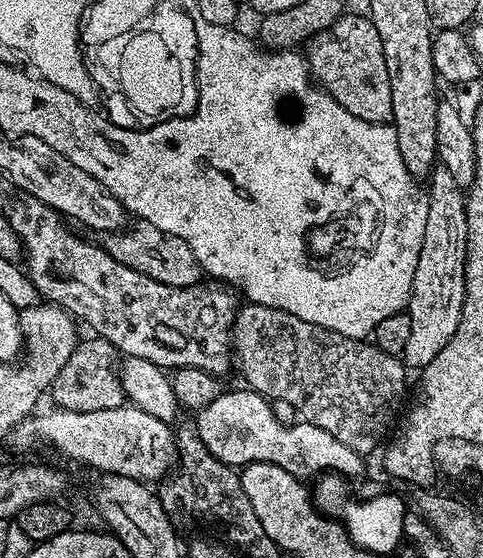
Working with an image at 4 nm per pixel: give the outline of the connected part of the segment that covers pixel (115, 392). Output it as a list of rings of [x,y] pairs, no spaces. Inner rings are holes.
[[[89,336],[86,342],[85,339],[78,341],[75,352],[71,352],[67,363],[63,364],[62,371],[55,376],[51,387],[52,394],[56,407],[71,412],[97,412],[104,408],[119,408],[126,405],[127,399],[121,383],[121,358],[113,347],[113,343],[96,336]]]

